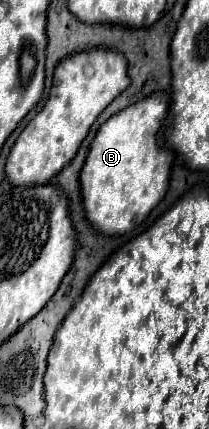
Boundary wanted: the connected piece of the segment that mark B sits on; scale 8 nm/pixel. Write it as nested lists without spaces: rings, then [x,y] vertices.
[[[151,94],[101,124],[81,168],[81,198],[89,224],[103,236],[131,232],[163,200],[169,186],[173,152],[161,150],[157,132],[167,116],[167,96]]]

